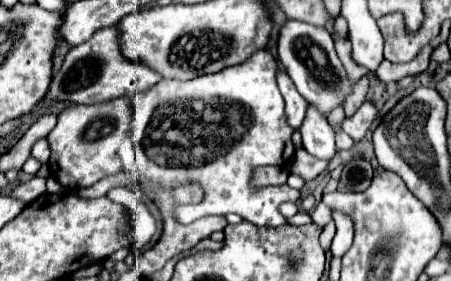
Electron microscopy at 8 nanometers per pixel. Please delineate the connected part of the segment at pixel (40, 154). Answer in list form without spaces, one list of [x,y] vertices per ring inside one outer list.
[[[45,139],[35,141],[33,147],[31,147],[31,155],[33,155],[41,165],[45,165],[45,163],[49,161],[49,143],[47,143]]]

